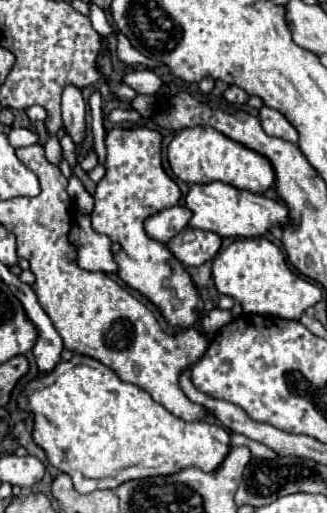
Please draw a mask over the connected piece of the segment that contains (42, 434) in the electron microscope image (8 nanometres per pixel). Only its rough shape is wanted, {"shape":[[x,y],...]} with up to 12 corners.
{"shape":[[74,354],[18,406],[78,492],[214,472],[230,432]]}

